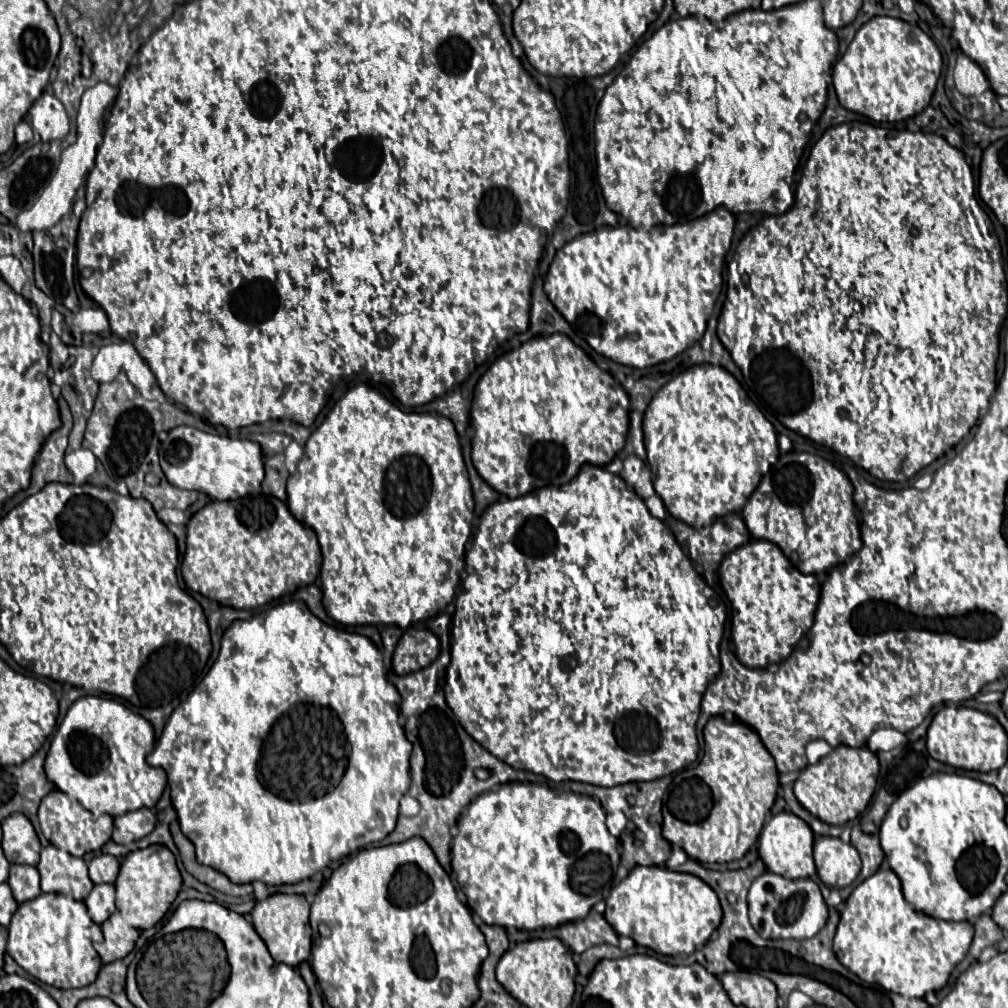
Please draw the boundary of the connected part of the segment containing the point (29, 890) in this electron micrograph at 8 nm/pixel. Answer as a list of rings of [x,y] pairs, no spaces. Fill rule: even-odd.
[[[11,865],[7,883],[11,885],[11,891],[17,903],[23,903],[23,901],[29,901],[41,895],[39,873],[31,865]]]

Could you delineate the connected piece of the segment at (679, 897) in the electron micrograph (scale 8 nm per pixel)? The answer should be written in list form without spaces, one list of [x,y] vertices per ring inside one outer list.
[[[635,867],[617,887],[613,887],[605,903],[607,903],[605,919],[611,923],[617,935],[631,937],[637,945],[649,947],[659,955],[693,953],[699,945],[703,945],[709,939],[709,935],[721,923],[721,905],[715,891],[695,875],[677,873],[667,867]]]

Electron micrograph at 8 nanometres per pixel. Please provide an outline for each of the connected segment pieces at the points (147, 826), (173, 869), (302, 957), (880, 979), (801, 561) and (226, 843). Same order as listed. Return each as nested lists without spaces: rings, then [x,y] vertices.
[[[143,807],[139,811],[125,813],[125,815],[119,815],[119,817],[113,817],[111,839],[115,843],[121,843],[121,845],[133,843],[133,841],[149,835],[156,823],[156,815],[153,815],[153,811],[147,807]]]
[[[149,845],[145,849],[131,851],[121,859],[121,871],[115,887],[123,919],[135,929],[151,929],[165,917],[181,889],[181,873],[177,869],[175,855],[165,845]]]
[[[275,893],[263,901],[257,901],[251,911],[251,921],[259,937],[265,941],[275,963],[285,963],[297,967],[307,961],[311,955],[311,937],[313,931],[309,927],[309,903],[301,895],[283,895]]]
[[[879,869],[875,875],[855,887],[845,903],[841,921],[833,939],[837,959],[867,983],[877,983],[903,997],[923,997],[927,991],[939,991],[947,985],[953,967],[963,961],[973,939],[973,927],[967,921],[943,921],[913,911],[901,891],[901,881],[891,869]]]
[[[795,451],[781,455],[779,461],[769,469],[769,473],[763,475],[759,487],[753,491],[741,515],[753,539],[767,539],[775,543],[787,555],[787,559],[791,559],[795,569],[809,575],[829,571],[861,549],[859,521],[853,503],[853,485],[843,471],[839,471],[819,455]]]
[[[291,601],[275,605],[247,621],[235,621],[221,639],[221,651],[205,679],[195,691],[171,713],[165,723],[163,735],[155,745],[155,751],[147,757],[149,765],[163,767],[169,775],[171,801],[177,811],[181,831],[195,845],[199,863],[215,867],[227,875],[233,883],[263,881],[265,885],[285,885],[309,879],[317,871],[323,871],[331,861],[339,861],[353,851],[359,851],[371,843],[383,841],[397,823],[399,801],[409,789],[409,755],[411,743],[407,741],[403,727],[399,725],[401,695],[393,683],[387,681],[383,659],[379,649],[363,635],[347,633],[343,629],[325,625],[319,621],[303,601]]]

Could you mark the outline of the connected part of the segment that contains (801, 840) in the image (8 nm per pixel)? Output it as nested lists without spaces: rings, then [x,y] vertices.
[[[781,811],[773,815],[761,835],[759,835],[759,857],[763,859],[767,871],[783,875],[787,879],[803,879],[811,877],[815,873],[815,863],[813,863],[813,831],[811,827],[799,819],[797,815],[789,811]]]

